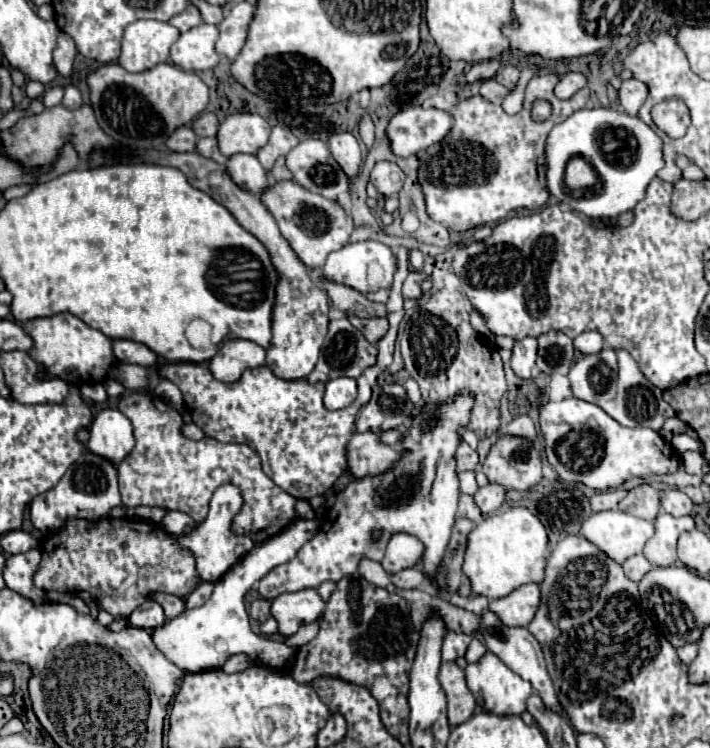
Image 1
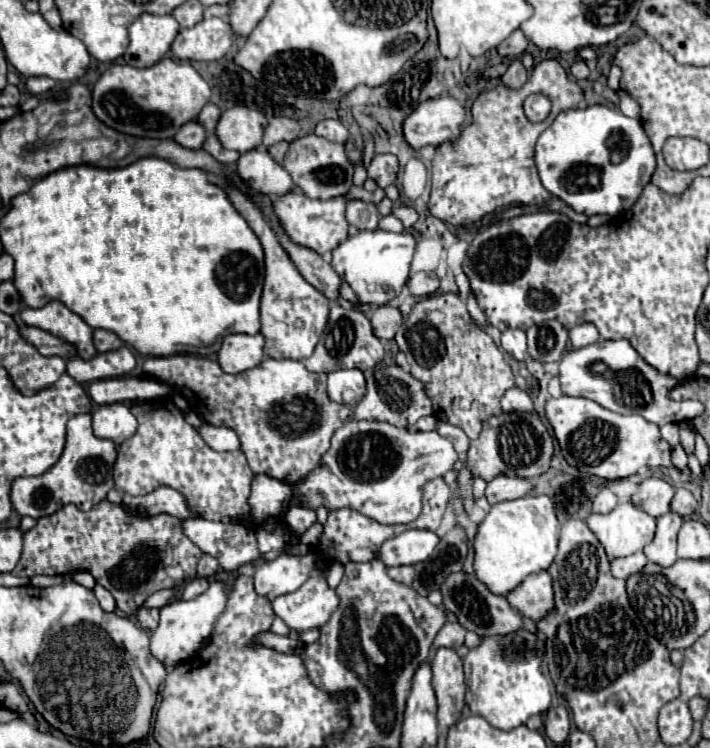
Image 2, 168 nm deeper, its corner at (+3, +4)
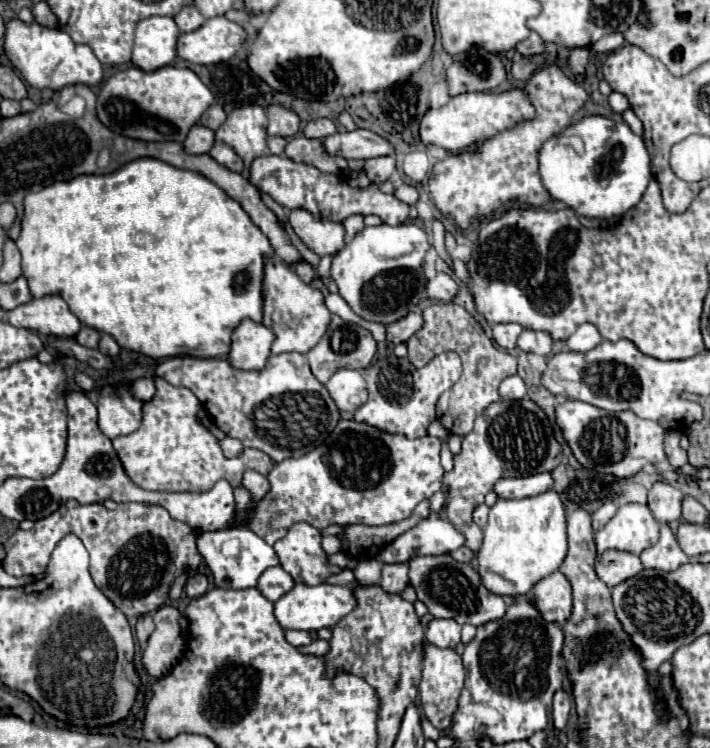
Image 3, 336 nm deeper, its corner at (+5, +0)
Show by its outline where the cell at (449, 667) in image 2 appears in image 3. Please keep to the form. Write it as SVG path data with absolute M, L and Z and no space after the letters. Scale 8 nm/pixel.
M424 645L424 669L422 669L422 683L420 683L420 705L426 719L438 729L446 731L452 725L452 715L458 707L458 697L464 687L464 667L462 659L454 649L440 649L436 645Z

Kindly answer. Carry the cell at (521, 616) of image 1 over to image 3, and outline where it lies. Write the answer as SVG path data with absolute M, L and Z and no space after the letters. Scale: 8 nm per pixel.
M560 571L540 579L540 583L532 587L530 599L546 623L562 625L570 617L572 609L570 583Z

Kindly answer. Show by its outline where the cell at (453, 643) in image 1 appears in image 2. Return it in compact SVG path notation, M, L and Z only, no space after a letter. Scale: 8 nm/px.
M444 623L444 627L438 631L436 639L434 639L434 649L438 647L450 647L450 649L458 649L460 645L464 645L464 635L466 629L460 623Z

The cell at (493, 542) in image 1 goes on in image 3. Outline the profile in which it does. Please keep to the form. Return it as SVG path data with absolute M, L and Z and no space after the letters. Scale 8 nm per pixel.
M546 491L536 497L526 499L498 499L494 507L490 507L488 525L484 527L484 541L478 551L478 573L488 587L488 591L502 597L518 597L526 595L540 579L554 573L566 557L566 515L564 505L556 491Z

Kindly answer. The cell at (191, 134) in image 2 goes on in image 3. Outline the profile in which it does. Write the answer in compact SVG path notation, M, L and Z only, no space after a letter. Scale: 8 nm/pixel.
M194 125L188 137L184 139L184 151L192 155L202 155L208 153L210 147L214 145L214 131L204 127L204 125Z

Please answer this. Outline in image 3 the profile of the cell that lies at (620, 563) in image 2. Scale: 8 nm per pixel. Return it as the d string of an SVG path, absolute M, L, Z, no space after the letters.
M606 551L596 559L596 573L608 587L616 587L640 571L640 557L626 551Z

